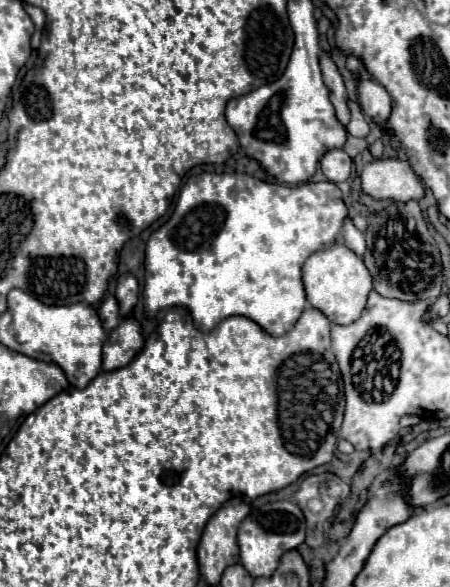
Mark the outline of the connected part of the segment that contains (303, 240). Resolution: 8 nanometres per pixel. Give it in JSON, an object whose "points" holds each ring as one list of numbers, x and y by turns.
{"points":[[204,172,198,176,190,176,180,192,178,204,176,204,170,220,166,224,162,224,150,236,150,240,146,244,146,276,144,276,146,314,152,316,166,306,186,306,190,310,190,314,194,318,194,326,198,326,198,330,212,330,218,322,222,322,228,316,244,316,244,318,250,318,252,322,256,322,266,334,282,336,296,324,296,320,300,318,300,314,304,312,304,306,306,306,306,292,304,292,304,284,302,284,302,264,306,262,306,258,310,254,330,248,332,244,336,244,340,240,340,232,342,232,346,218,350,218,348,206,342,200,342,192,332,182,308,182,308,184,300,184,300,186,284,186,284,184,262,182,248,174,208,174,208,172]]}

